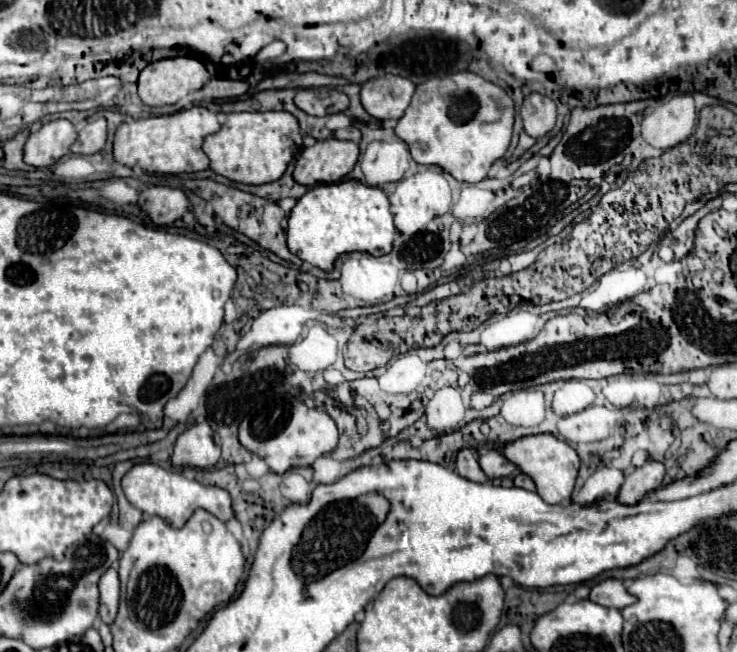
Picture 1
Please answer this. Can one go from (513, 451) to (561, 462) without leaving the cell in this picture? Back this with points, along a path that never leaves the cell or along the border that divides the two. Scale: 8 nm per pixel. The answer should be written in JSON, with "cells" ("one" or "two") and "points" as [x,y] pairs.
{"cells":"one","points":[[549,466]]}

